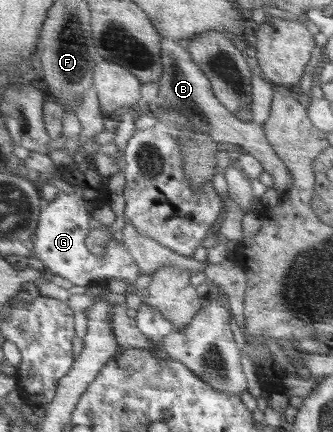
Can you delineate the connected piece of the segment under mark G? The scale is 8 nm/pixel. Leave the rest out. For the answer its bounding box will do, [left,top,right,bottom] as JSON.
[30,161,141,294]

